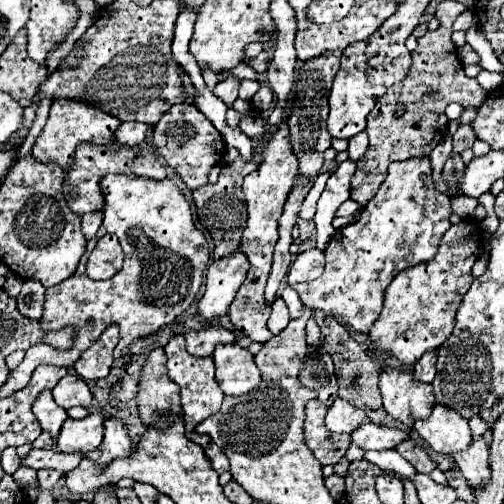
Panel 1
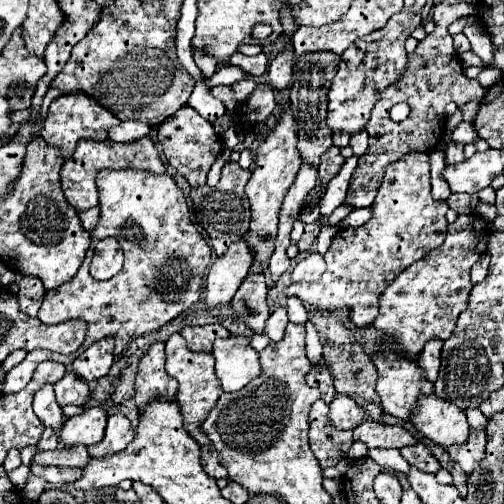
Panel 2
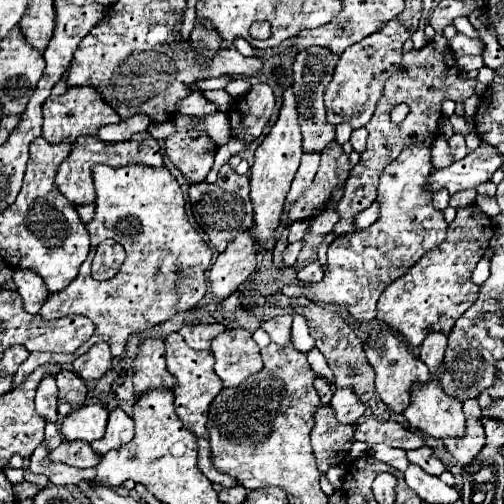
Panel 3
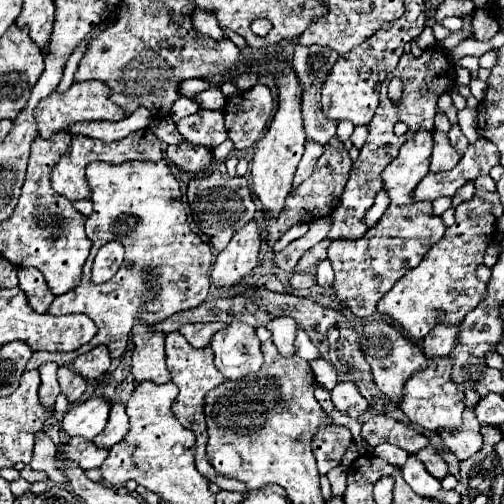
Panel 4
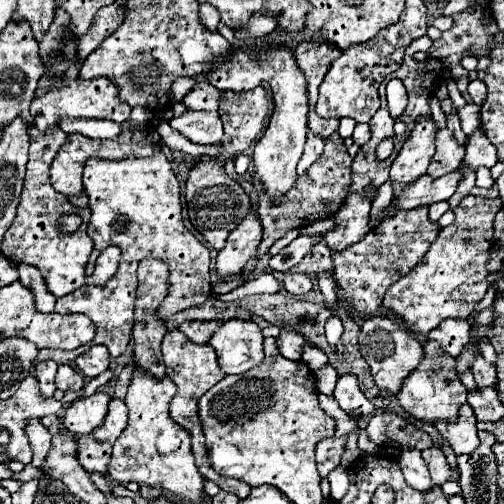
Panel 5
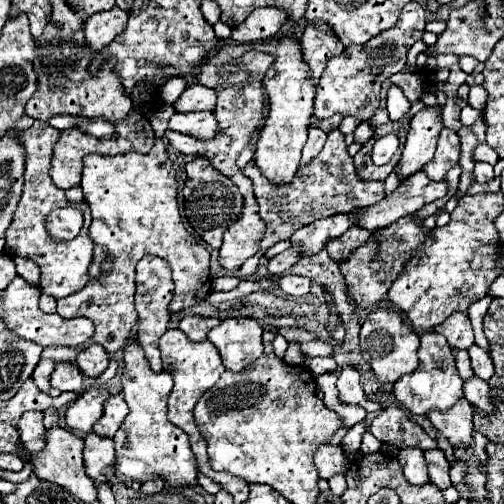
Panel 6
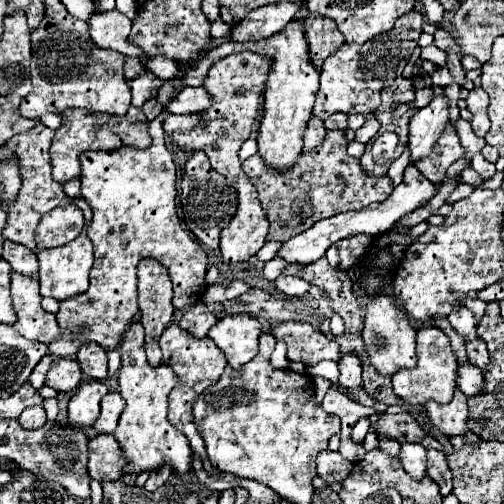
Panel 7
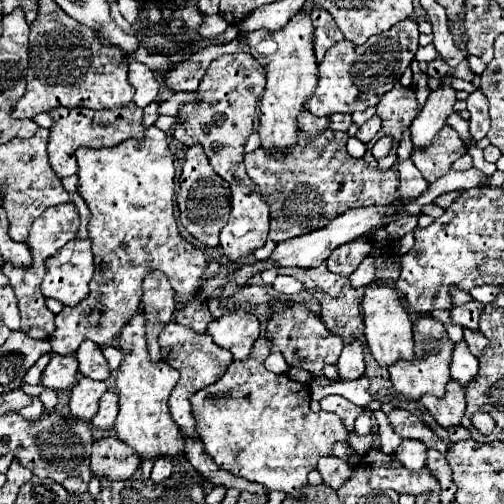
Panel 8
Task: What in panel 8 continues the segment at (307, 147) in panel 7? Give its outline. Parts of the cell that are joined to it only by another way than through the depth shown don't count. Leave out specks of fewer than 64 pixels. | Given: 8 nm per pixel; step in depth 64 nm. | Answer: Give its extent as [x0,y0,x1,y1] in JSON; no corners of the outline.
[298,112,328,138]

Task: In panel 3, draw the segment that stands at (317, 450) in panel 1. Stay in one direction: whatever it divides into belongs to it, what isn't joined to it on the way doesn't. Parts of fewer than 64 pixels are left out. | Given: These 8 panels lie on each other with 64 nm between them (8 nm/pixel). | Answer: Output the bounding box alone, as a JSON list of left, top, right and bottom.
[312,404,354,472]

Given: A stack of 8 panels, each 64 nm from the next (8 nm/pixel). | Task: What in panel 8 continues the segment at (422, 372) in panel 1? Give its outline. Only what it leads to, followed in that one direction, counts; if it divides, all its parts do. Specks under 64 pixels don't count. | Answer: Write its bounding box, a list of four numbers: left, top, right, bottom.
[450,300,484,332]

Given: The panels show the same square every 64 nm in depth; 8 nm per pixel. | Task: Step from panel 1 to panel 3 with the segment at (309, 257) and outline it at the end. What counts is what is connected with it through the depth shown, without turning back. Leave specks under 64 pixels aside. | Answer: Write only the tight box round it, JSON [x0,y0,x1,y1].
[296,260,324,284]

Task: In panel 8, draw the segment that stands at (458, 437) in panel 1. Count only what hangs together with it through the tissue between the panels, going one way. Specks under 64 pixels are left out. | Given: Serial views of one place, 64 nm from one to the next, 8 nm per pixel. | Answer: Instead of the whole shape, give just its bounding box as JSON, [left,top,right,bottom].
[390,316,454,400]

